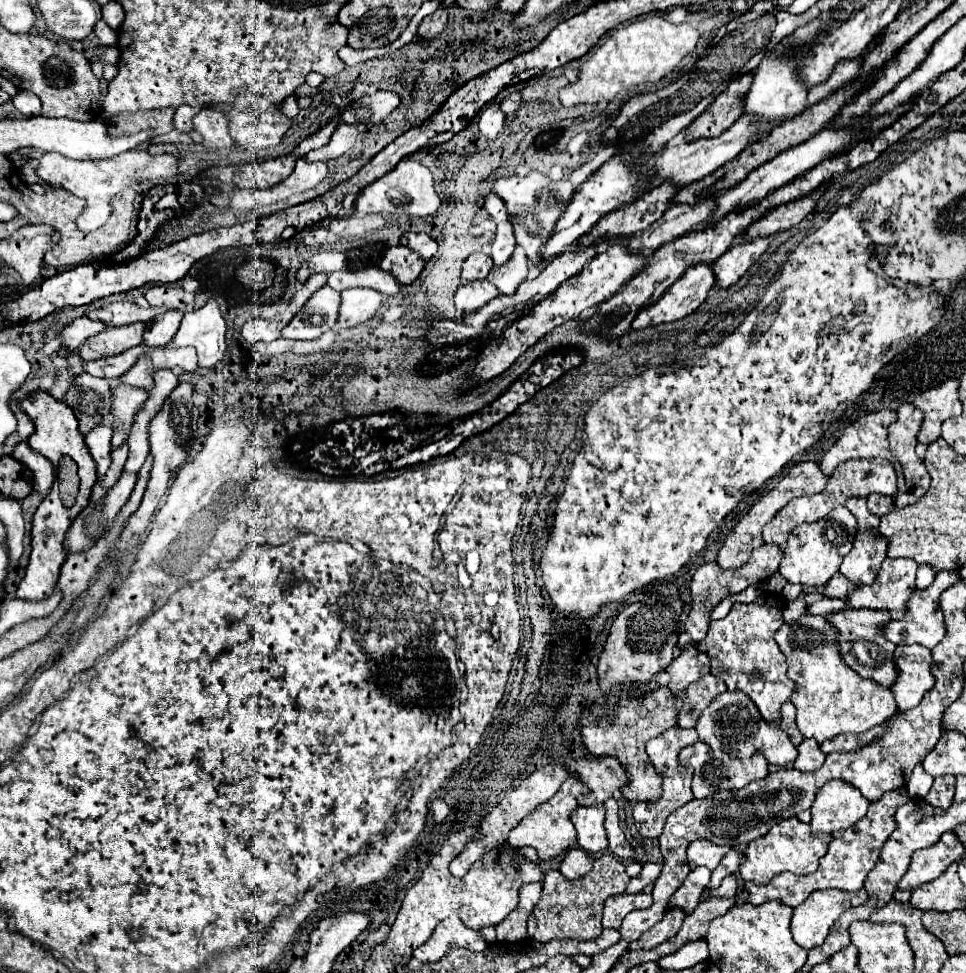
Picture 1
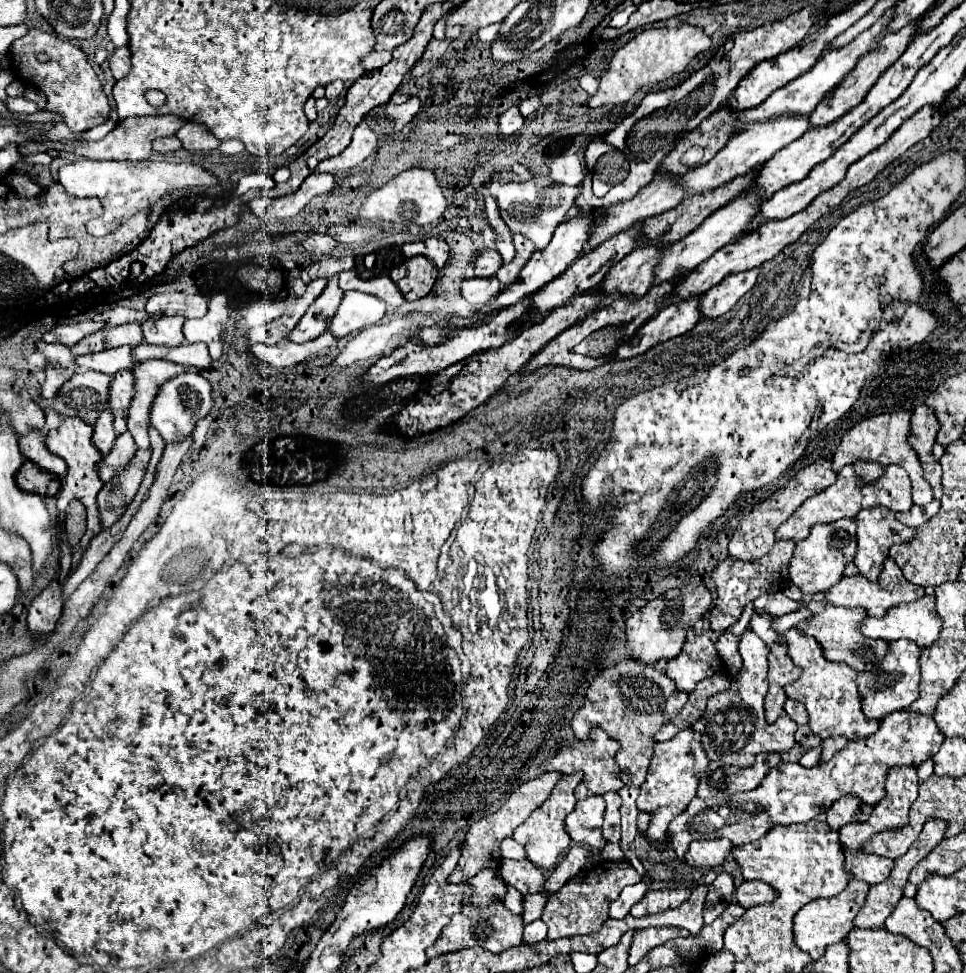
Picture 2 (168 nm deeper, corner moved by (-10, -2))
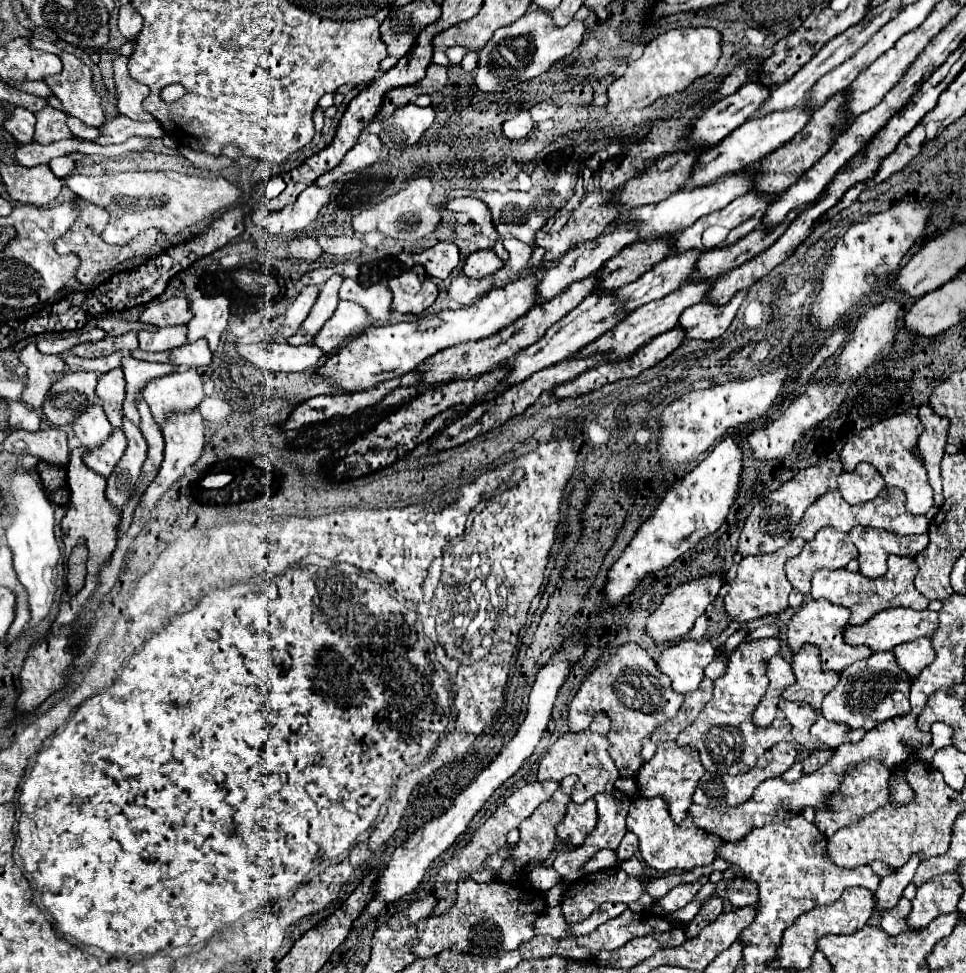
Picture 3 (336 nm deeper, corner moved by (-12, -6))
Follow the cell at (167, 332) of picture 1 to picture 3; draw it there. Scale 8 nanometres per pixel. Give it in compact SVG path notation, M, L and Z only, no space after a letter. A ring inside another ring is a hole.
M186 325L162 327L156 331L140 331L138 341L142 351L172 351L186 343Z

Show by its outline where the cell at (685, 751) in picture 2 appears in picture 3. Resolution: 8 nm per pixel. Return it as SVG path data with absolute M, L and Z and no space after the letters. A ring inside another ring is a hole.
M666 741L666 743L660 743L654 757L648 763L644 763L636 781L638 781L638 791L642 797L646 797L646 799L662 797L668 803L670 817L676 823L680 823L688 815L688 807L692 805L692 795L704 773L706 773L706 769L702 767L696 749L678 747L674 741Z

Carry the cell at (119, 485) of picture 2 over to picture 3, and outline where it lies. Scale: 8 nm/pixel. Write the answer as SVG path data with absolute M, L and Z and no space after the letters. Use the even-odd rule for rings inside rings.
M124 419L122 431L126 433L128 447L126 447L124 457L120 459L120 463L116 465L116 469L108 477L108 487L106 487L106 499L118 511L122 511L124 503L132 497L134 485L136 485L138 477L140 477L140 469L142 469L142 465L146 461L146 453L148 453L146 451L148 445L146 445L140 429L134 423Z

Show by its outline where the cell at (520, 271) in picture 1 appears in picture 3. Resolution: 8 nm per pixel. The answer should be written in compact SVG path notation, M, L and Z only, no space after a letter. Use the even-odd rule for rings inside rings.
M514 237L502 239L502 243L504 243L504 247L506 247L508 253L510 253L510 261L504 265L504 269L506 269L504 273L508 275L506 279L516 279L516 277L520 277L520 275L528 269L528 265L530 265L532 247L526 245L526 243L522 243L522 241L518 241L518 239L514 239Z

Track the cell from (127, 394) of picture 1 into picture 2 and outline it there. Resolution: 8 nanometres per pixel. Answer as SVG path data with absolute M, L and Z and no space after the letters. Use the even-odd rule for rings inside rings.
M118 371L110 383L110 409L114 413L116 435L126 431L126 409L130 407L130 397L134 393L134 377L130 371Z

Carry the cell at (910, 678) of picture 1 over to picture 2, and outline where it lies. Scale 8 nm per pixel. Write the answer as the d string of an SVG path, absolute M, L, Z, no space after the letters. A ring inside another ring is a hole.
M898 639L888 645L886 657L872 671L858 673L856 685L858 695L862 699L862 713L866 715L866 719L882 719L888 713L906 709L910 703L918 699L918 681L920 681L918 657L920 657L918 645L914 645L908 639Z

